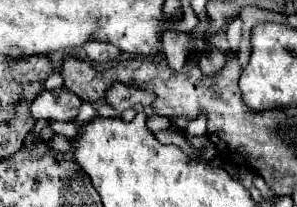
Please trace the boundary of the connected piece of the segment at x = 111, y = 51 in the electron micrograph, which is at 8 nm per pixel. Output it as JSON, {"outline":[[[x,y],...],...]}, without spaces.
{"outline":[[[86,42],[84,50],[92,62],[108,62],[120,54],[116,46],[110,46],[110,42]]]}

